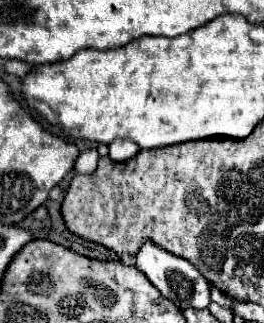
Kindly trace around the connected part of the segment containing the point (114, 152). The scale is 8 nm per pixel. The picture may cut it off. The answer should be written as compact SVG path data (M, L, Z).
M113 139L113 143L109 143L109 157L115 161L125 161L135 157L139 151L139 147L129 141L129 139Z

